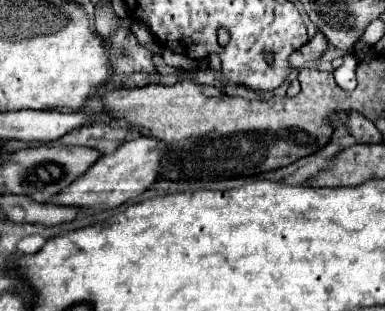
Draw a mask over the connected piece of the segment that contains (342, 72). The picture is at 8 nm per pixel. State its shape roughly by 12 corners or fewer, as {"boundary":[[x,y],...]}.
{"boundary":[[354,53],[340,55],[342,65],[334,69],[334,79],[342,89],[356,87],[358,59]]}

